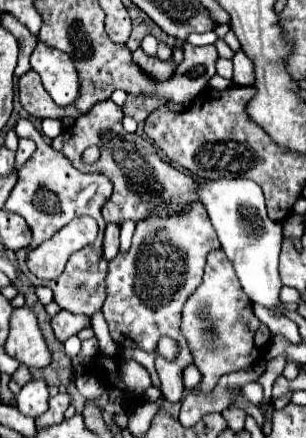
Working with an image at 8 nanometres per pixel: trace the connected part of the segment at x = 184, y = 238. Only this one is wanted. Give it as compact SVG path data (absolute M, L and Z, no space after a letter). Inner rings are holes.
M195 204L187 214L177 214L171 218L151 216L139 222L133 234L131 250L127 254L117 254L117 258L109 262L103 314L109 324L111 338L121 346L141 348L145 352L155 352L157 340L161 336L177 338L181 346L179 358L175 362L169 362L161 356L155 358L163 396L169 402L181 402L185 392L183 370L193 362L189 346L179 330L181 310L203 278L207 254L219 248L219 238L211 226L207 210Z

